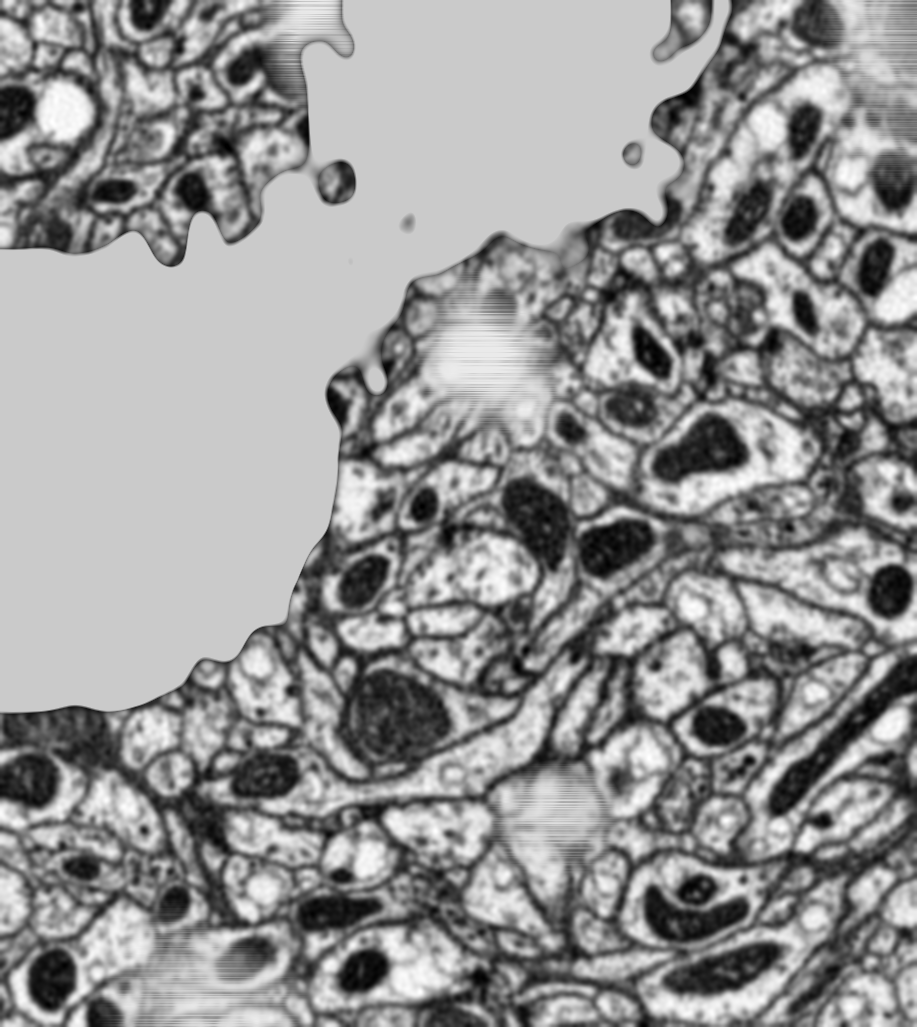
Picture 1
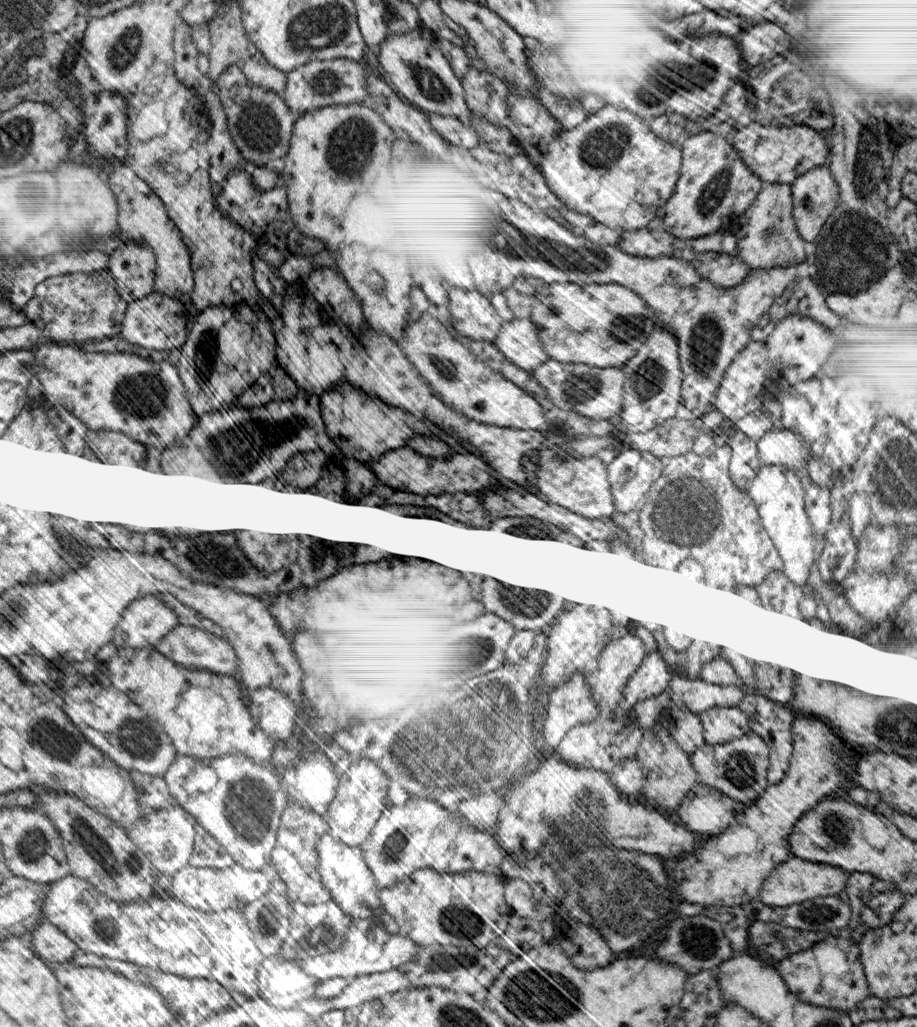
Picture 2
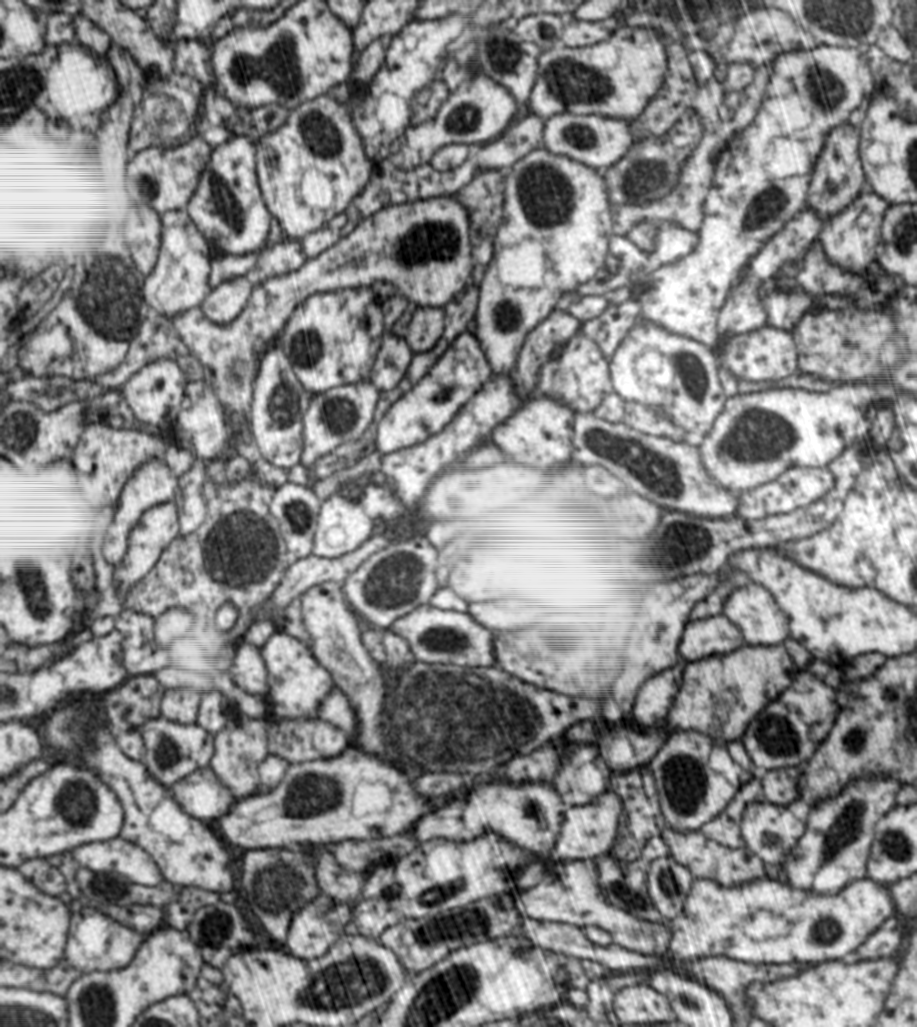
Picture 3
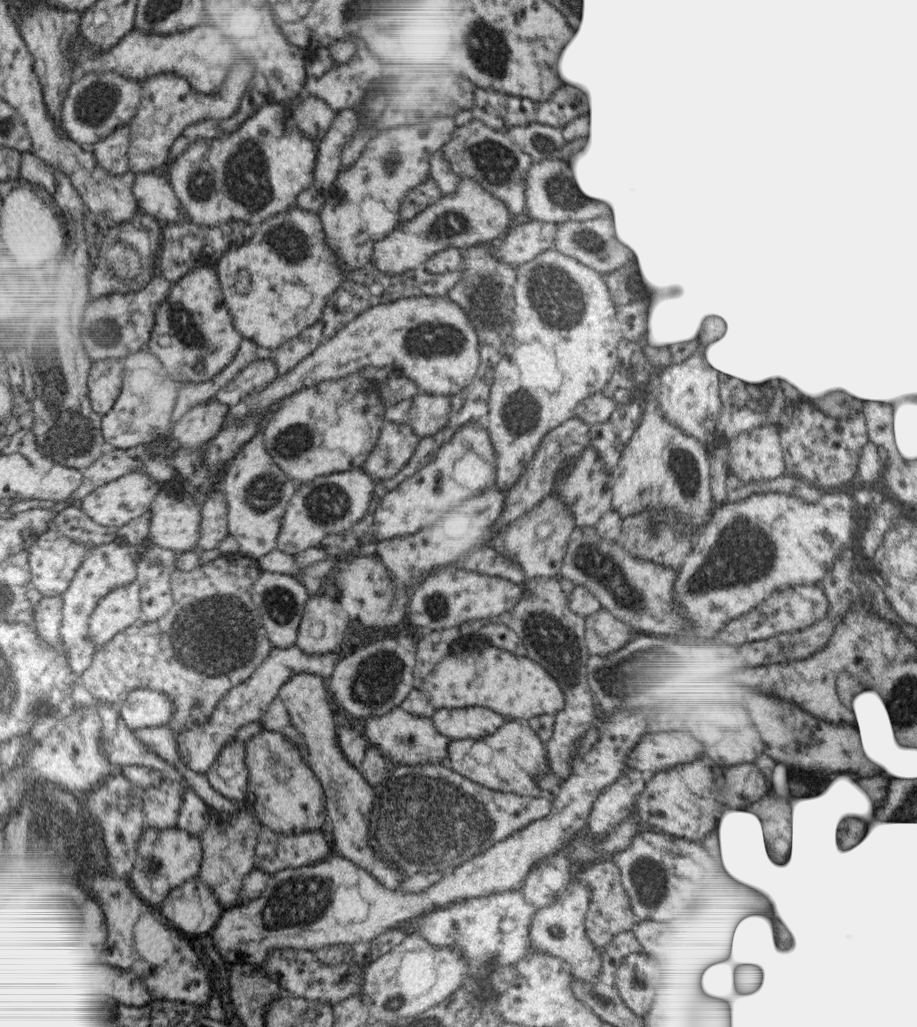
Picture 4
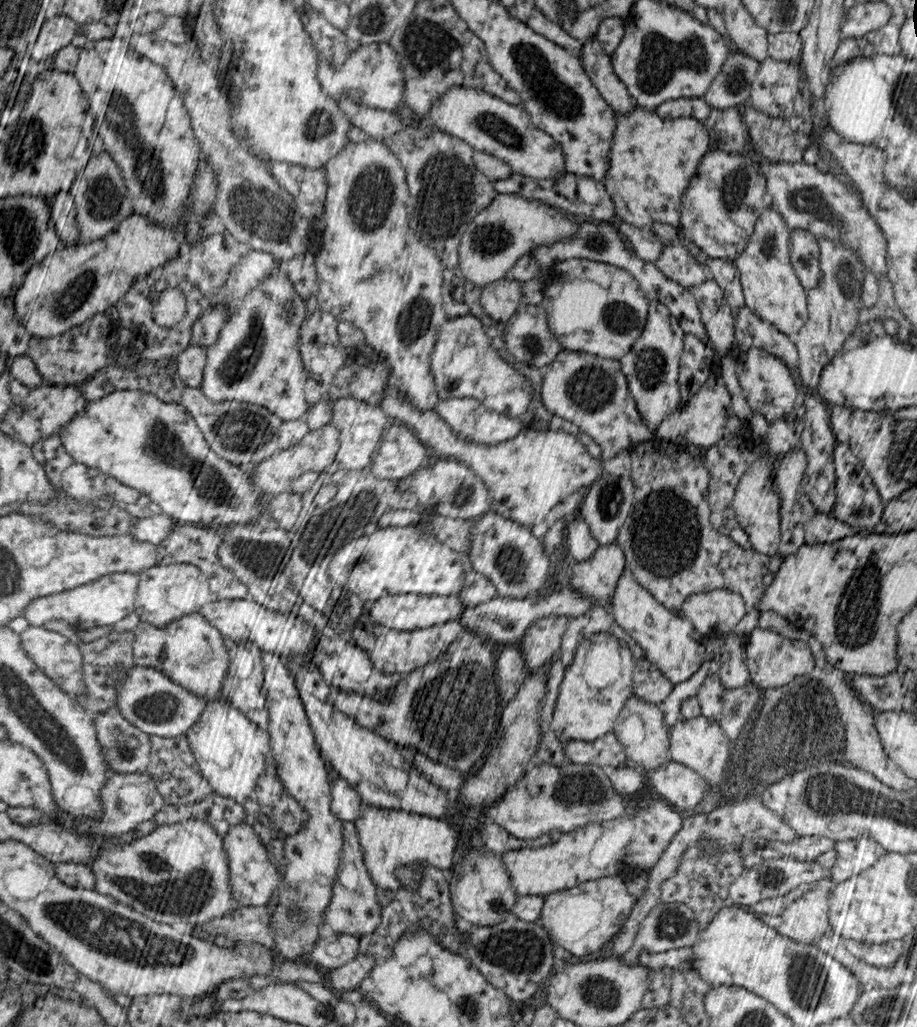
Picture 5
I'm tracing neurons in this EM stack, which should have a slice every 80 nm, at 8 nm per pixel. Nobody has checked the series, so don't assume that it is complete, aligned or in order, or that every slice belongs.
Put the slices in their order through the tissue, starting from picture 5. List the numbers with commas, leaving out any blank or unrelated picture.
5, 1, 4, 3, 2

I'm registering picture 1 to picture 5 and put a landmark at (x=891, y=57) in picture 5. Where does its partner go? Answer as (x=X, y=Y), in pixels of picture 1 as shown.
(x=36, y=68)

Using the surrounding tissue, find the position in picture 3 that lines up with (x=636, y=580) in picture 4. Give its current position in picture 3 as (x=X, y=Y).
(x=651, y=456)

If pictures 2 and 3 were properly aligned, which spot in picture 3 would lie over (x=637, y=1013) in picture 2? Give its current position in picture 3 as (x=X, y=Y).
(x=264, y=1004)

